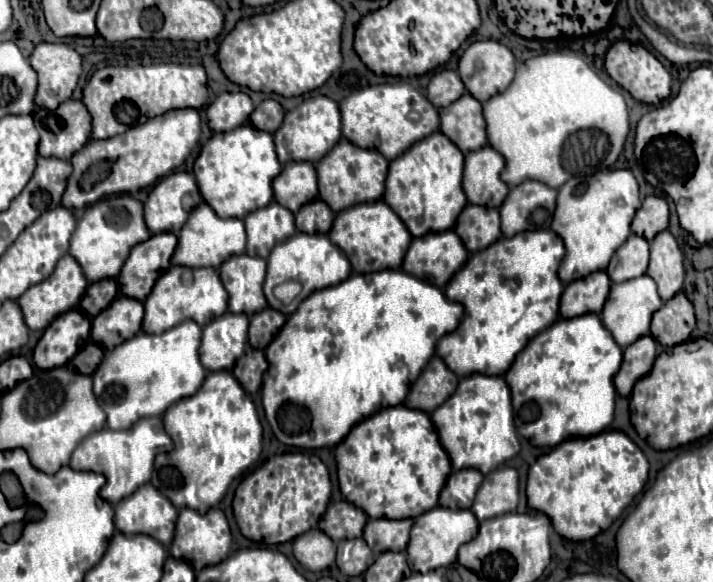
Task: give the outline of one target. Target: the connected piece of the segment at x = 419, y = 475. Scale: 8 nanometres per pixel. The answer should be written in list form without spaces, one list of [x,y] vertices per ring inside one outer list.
[[[404,405],[386,407],[358,423],[336,447],[342,495],[368,517],[414,519],[436,507],[440,487],[450,473],[450,459],[434,429],[426,411]]]

